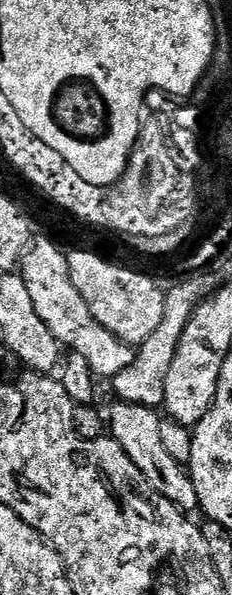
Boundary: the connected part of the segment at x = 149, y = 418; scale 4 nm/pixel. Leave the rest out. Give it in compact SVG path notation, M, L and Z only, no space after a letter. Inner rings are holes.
M114 401L113 418L111 414L111 436L121 445L123 452L131 456L135 468L147 476L147 480L167 500L171 500L183 511L192 512L198 509L195 496L195 484L189 478L188 469L167 452L162 441L160 424L162 415L156 409L140 406L131 402Z

